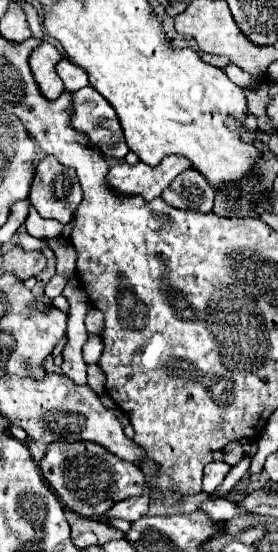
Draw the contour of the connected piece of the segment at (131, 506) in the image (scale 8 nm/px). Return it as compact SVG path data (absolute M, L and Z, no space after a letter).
M140 496L140 498L130 498L130 500L122 500L118 504L114 504L106 514L104 514L104 520L112 520L112 518L122 518L122 520L130 520L130 522L136 522L140 520L146 510L148 510L148 502L150 502L150 496Z

